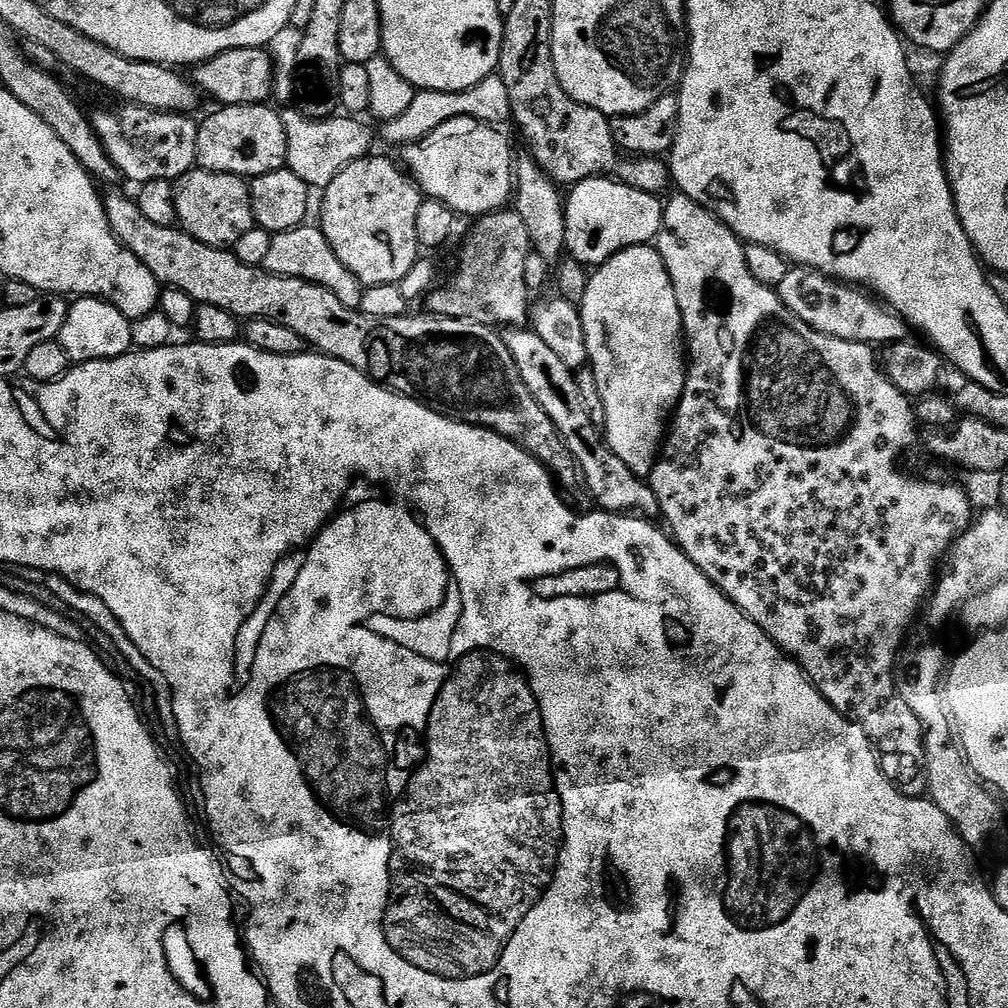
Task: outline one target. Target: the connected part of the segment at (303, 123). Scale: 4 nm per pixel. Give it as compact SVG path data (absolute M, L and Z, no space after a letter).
M283 109L280 117L287 130L287 167L310 188L323 190L337 177L338 173L352 161L358 161L371 153L372 134L369 128L354 116L335 116L328 120L312 120L300 113L299 109Z

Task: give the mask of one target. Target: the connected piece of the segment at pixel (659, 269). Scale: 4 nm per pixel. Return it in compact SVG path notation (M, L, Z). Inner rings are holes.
M645 246L622 249L614 254L589 275L586 298L578 307L586 330L588 364L594 378L598 378L598 394L602 394L602 432L608 448L614 450L614 454L634 470L634 474L651 477L674 409L680 403L680 395L688 380L684 319L678 310L678 298L660 253L655 247Z

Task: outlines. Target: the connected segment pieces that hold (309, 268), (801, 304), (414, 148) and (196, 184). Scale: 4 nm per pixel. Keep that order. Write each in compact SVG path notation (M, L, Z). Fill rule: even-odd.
M301 226L289 232L277 232L272 237L270 251L266 254L266 262L263 264L265 272L273 272L276 276L289 276L290 278L302 278L309 280L311 284L322 286L342 302L342 306L359 308L362 302L364 288L346 266L338 259L338 254L330 250L330 242L326 242L324 233L319 227Z
M793 267L786 274L786 279L780 283L778 291L784 305L795 316L802 318L806 326L818 330L823 336L833 336L846 342L869 346L887 346L909 339L908 323L887 304L873 298L859 287L823 276L812 268Z
M469 116L454 118L430 133L425 140L420 140L417 144L403 145L403 167L427 199L442 201L461 217L489 216L492 212L507 209L514 196L512 144L500 131L499 127L489 126L479 120L471 120Z
M197 166L175 181L175 185L179 227L198 242L211 248L232 250L238 238L243 238L251 228L257 227L252 209L252 190L245 177L211 172Z

